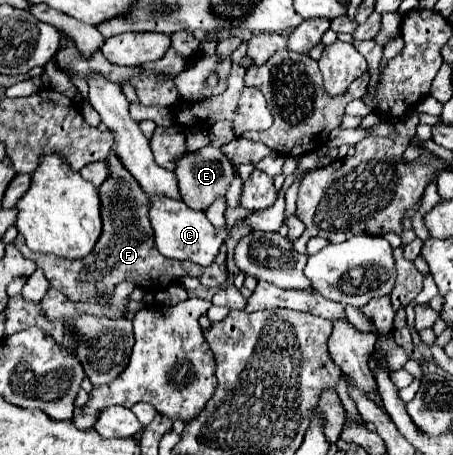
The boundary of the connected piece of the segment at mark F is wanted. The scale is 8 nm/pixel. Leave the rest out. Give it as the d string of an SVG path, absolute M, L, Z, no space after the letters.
M114 151L110 153L110 157L106 157L106 165L108 165L108 179L98 187L98 195L100 195L100 203L102 203L102 235L96 241L92 253L82 257L82 259L60 259L60 257L54 257L54 255L33 255L29 248L23 244L24 247L21 248L22 255L34 259L36 265L40 269L44 269L44 275L50 281L50 285L54 289L66 293L66 297L70 297L72 301L82 301L82 299L94 297L100 291L112 293L114 287L122 281L134 281L138 287L146 289L146 291L152 291L152 289L156 291L160 287L180 283L182 277L204 275L204 271L208 271L208 269L202 269L202 267L190 265L190 263L178 263L178 261L166 259L158 253L158 249L154 247L154 231L152 231L152 225L150 225L150 219L148 219L148 209L150 209L148 195L142 191L138 181L122 165L122 161L116 157Z

